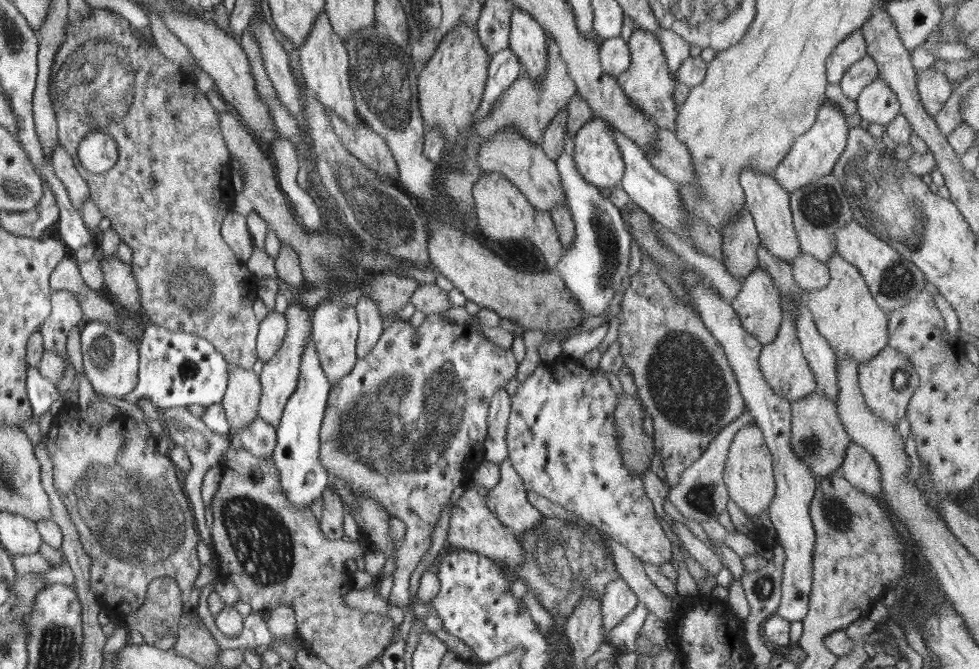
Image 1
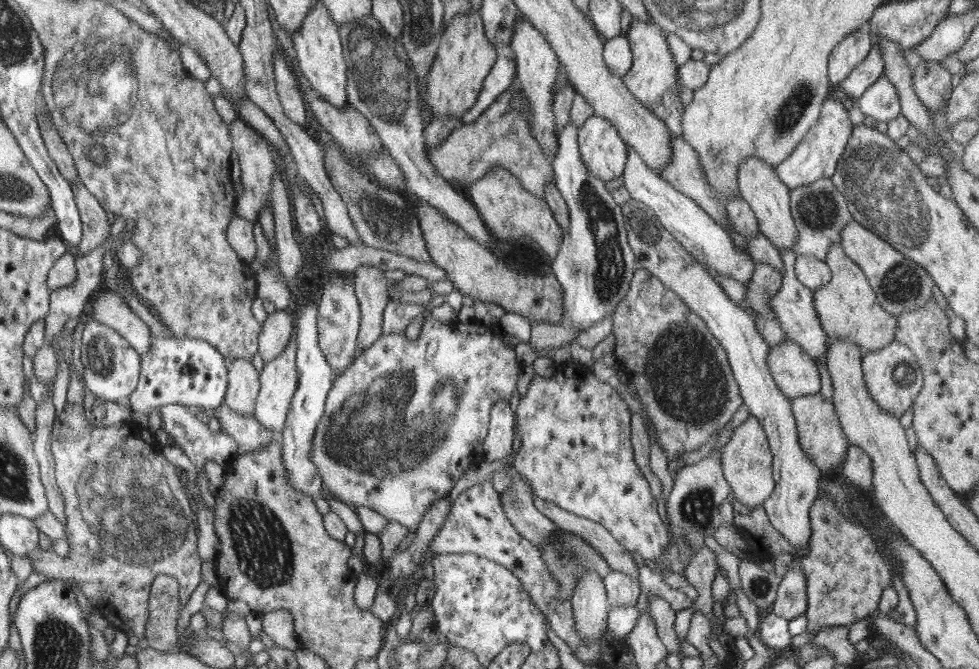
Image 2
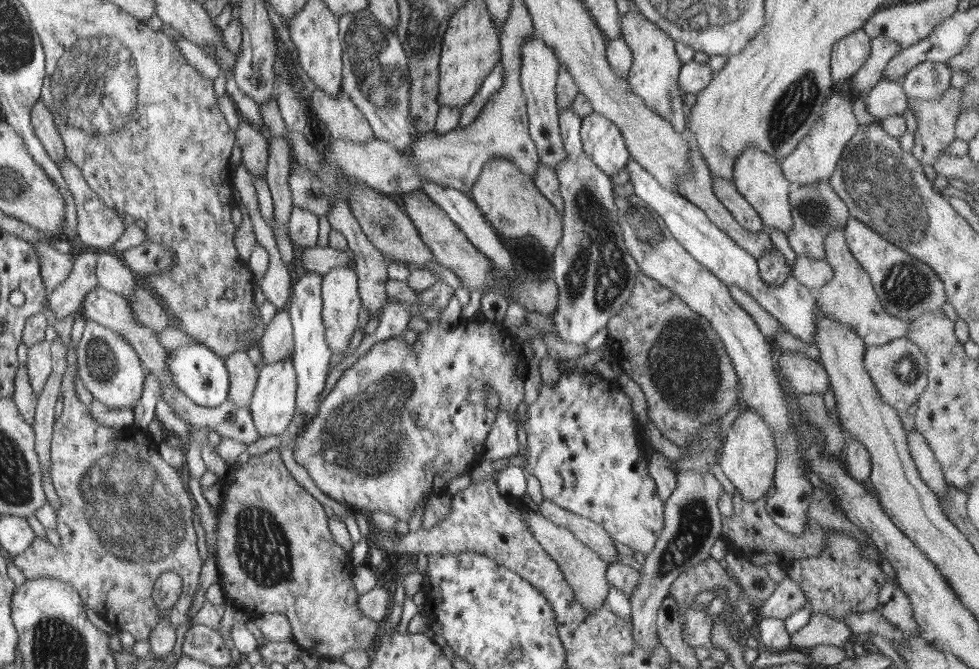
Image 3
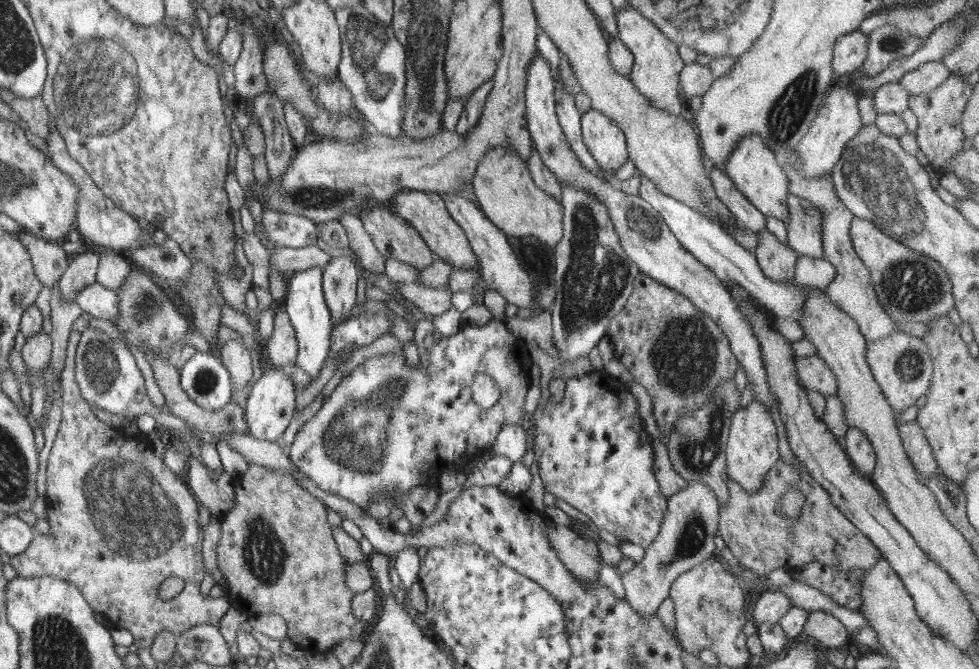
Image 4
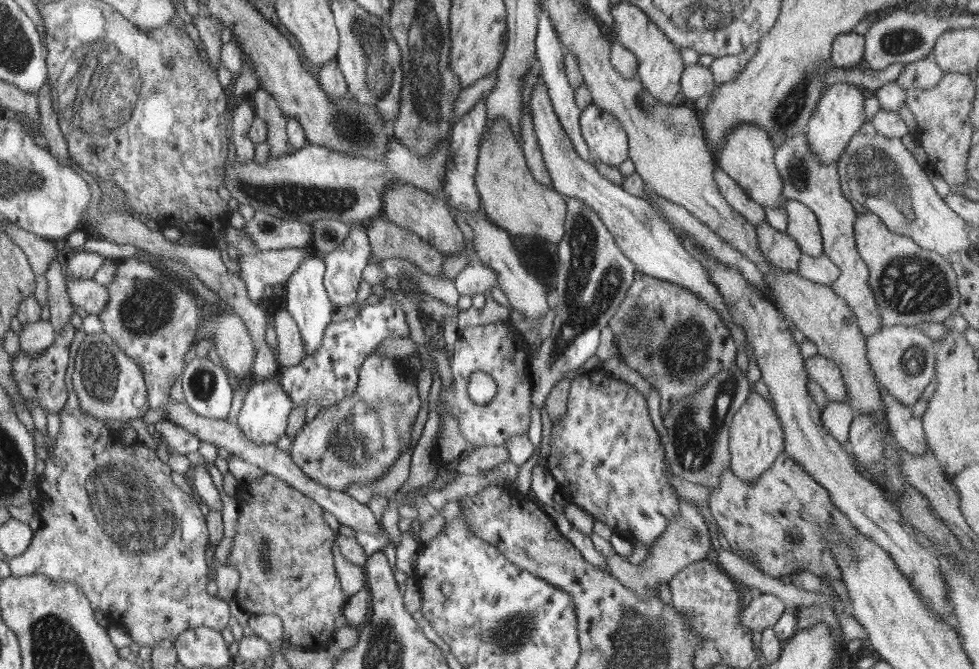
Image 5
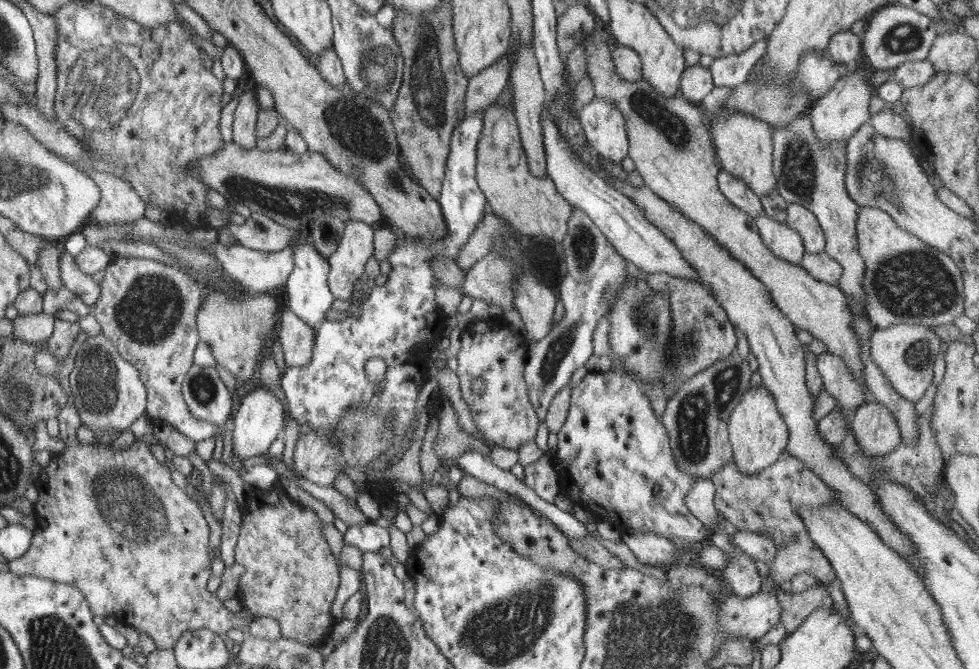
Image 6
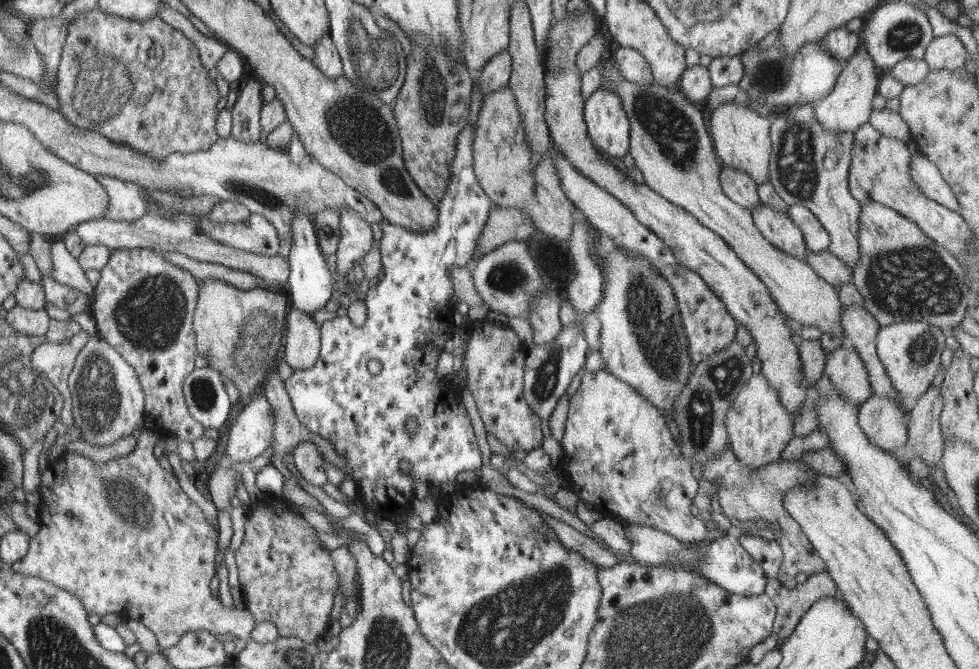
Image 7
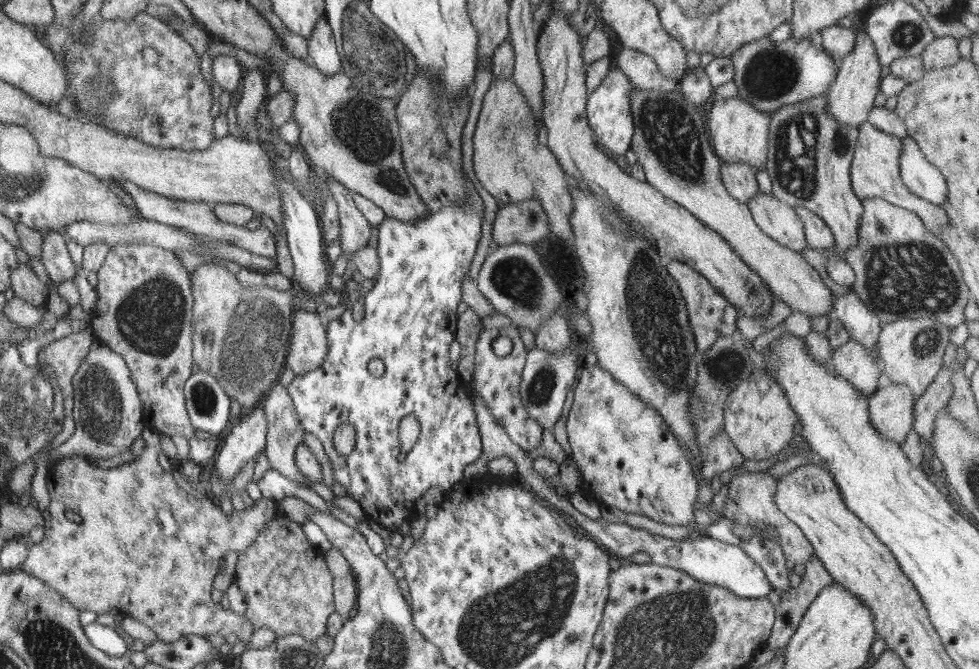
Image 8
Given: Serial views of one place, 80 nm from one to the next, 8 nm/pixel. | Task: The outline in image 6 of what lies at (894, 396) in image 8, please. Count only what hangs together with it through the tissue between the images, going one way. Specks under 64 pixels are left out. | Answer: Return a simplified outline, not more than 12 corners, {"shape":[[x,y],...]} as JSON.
{"shape":[[876,400],[853,409],[860,452],[882,457],[901,444],[894,415]]}

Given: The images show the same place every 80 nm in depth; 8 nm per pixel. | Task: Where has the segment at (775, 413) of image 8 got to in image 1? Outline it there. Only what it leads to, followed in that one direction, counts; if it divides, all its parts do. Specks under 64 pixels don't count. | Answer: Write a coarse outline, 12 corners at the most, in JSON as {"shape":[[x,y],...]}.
{"shape":[[757,423],[735,434],[723,479],[748,516],[775,495],[773,456]]}

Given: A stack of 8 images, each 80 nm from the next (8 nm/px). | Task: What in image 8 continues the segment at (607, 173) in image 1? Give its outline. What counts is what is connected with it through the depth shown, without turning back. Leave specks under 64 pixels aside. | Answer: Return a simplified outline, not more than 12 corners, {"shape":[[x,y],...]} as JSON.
{"shape":[[612,68],[589,96],[587,117],[598,146],[631,149],[630,79]]}

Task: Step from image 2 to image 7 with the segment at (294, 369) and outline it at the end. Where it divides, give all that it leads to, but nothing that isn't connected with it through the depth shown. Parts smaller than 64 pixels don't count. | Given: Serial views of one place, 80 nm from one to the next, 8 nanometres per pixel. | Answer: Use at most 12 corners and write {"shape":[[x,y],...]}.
{"shape":[[263,393],[231,424],[226,460],[252,462],[272,446]]}

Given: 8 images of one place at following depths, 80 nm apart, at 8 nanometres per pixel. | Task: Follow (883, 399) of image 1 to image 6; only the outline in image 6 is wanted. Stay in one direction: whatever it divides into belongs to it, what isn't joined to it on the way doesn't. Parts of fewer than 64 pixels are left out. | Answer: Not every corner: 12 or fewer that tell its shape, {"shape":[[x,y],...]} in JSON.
{"shape":[[930,327],[875,328],[871,355],[916,403],[932,384],[942,341]]}

